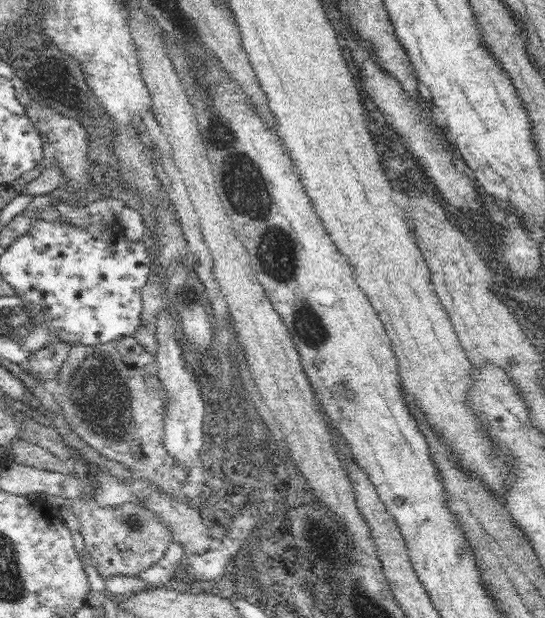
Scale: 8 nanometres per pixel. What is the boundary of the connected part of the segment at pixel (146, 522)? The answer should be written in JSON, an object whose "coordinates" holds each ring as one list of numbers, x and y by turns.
{"coordinates":[[92,497,85,503,76,500,76,505,71,506,70,509,81,524,79,534,83,534,83,538,85,538,85,551,89,553,91,561,95,563,94,567,105,581,114,576,139,577,141,573,145,573,151,566,164,559,168,547,173,543,174,536,170,534,168,528,163,526,161,520,157,519,151,510,140,506,135,499,111,508,99,507,97,501]]}

